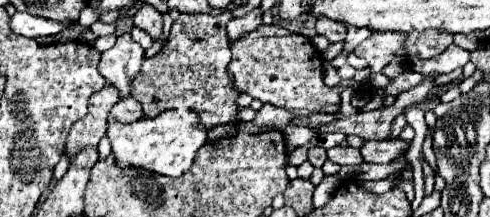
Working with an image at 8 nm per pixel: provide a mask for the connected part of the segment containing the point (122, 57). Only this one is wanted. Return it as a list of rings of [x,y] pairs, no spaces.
[[[125,33],[117,37],[117,43],[101,57],[99,73],[105,77],[107,85],[113,85],[119,91],[121,99],[131,97],[131,83],[141,69],[143,53],[141,45]]]

